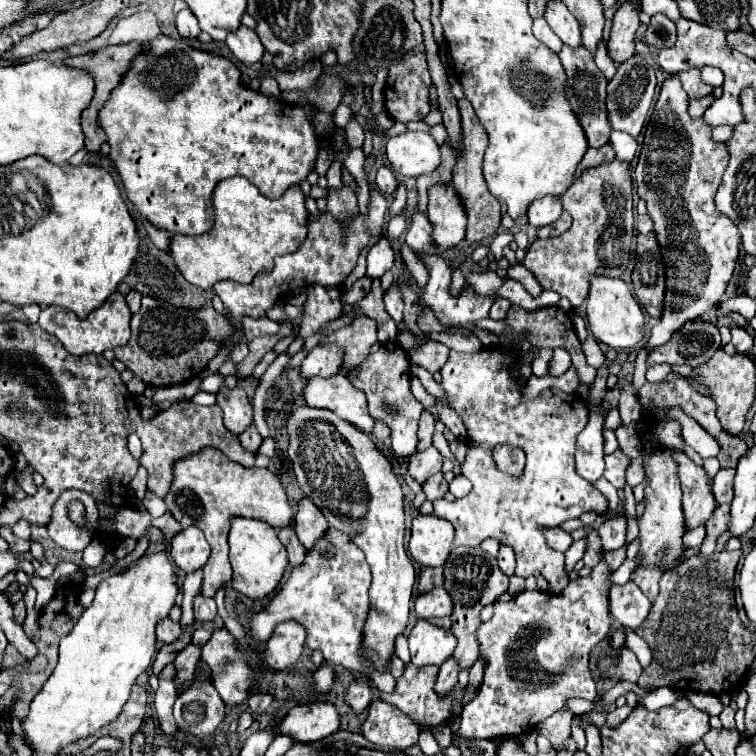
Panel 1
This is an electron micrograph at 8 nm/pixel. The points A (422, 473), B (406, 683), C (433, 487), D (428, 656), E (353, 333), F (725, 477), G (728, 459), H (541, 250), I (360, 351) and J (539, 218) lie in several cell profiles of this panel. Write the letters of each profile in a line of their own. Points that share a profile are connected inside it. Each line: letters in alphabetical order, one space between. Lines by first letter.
A
B
C
D
E I
F
G
H
J

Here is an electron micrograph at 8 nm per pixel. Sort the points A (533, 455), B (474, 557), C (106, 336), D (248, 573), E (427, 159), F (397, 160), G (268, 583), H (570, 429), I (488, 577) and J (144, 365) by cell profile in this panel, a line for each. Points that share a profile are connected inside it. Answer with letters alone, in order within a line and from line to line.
A H
B I
C
D G
E F
J

